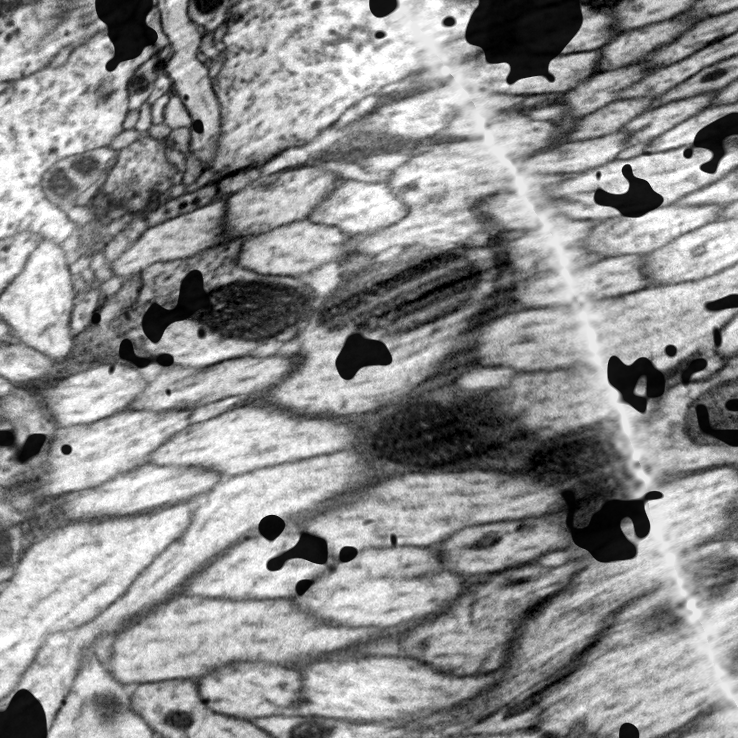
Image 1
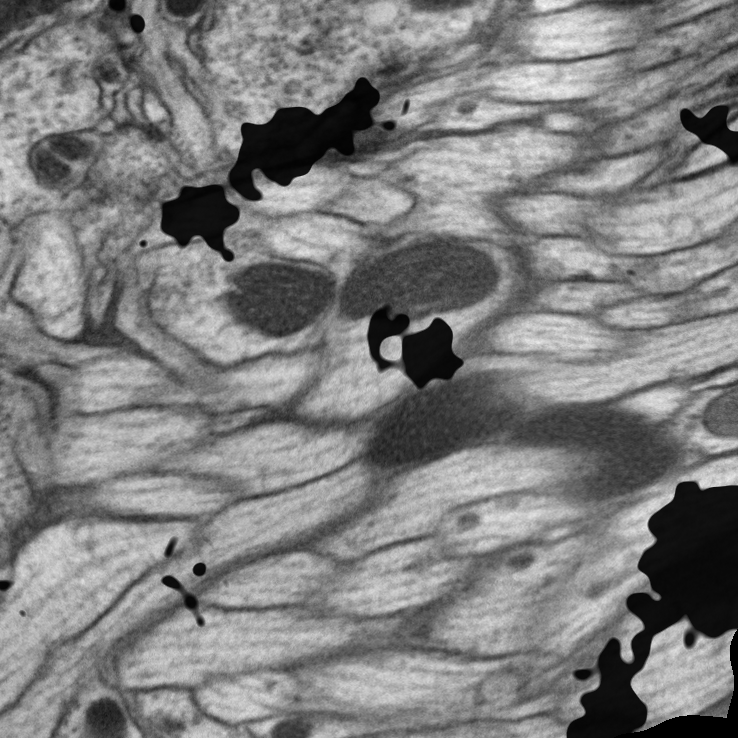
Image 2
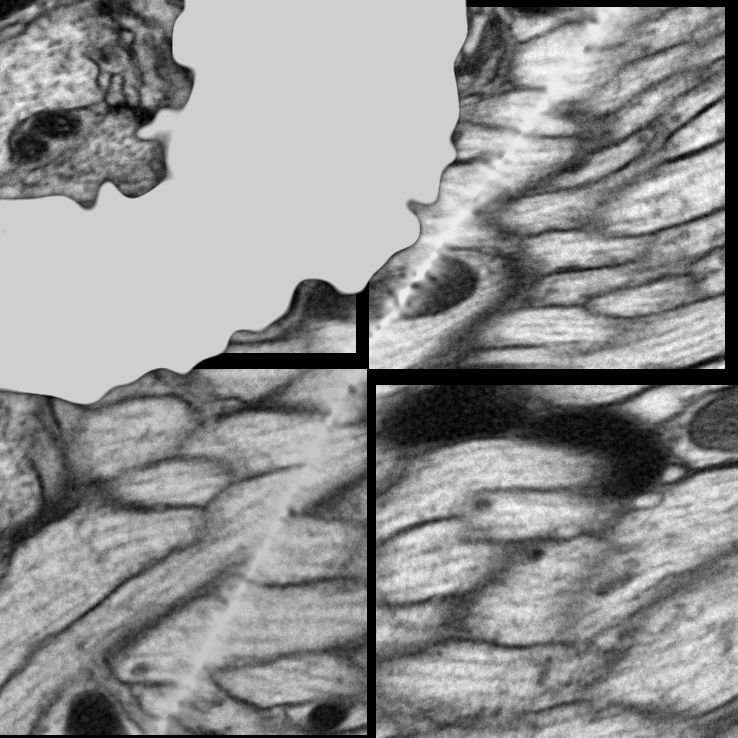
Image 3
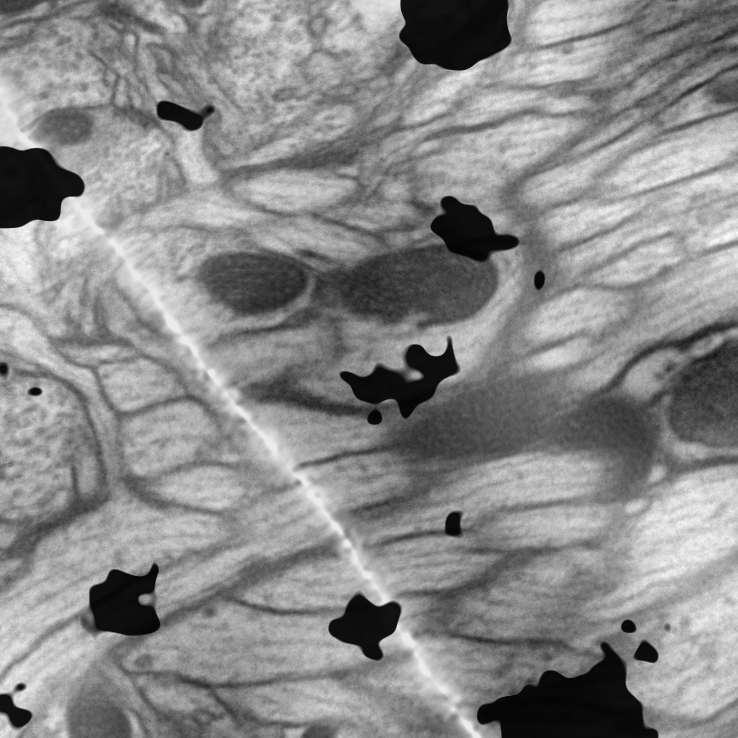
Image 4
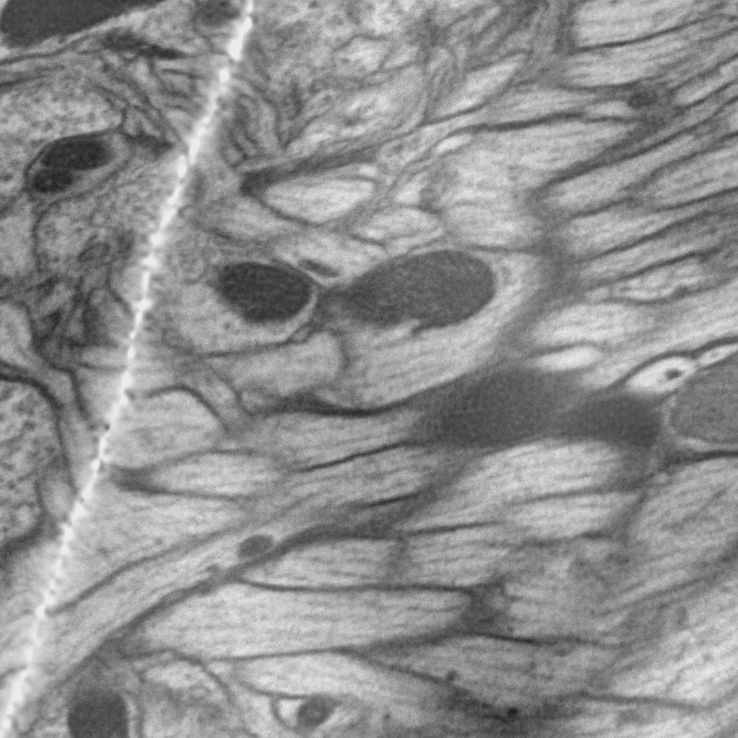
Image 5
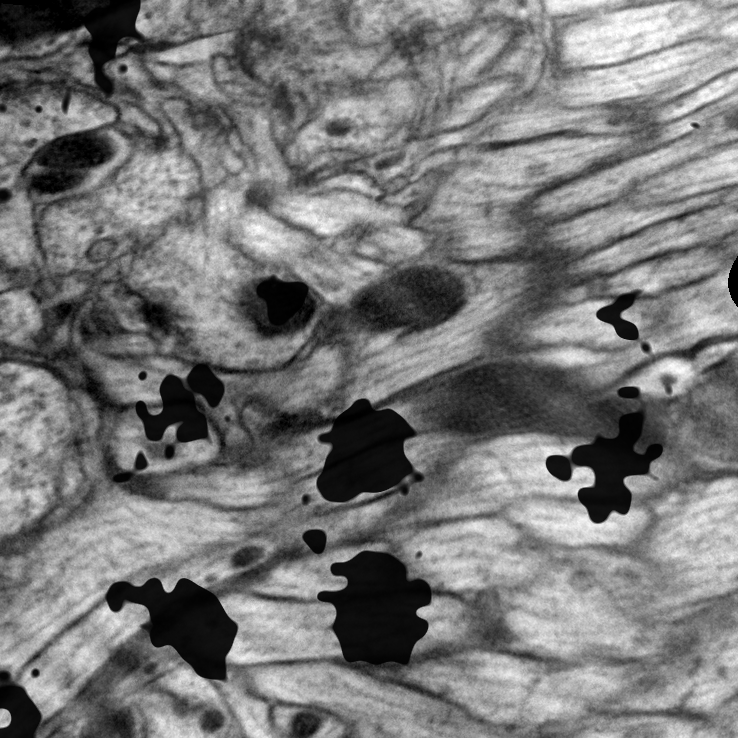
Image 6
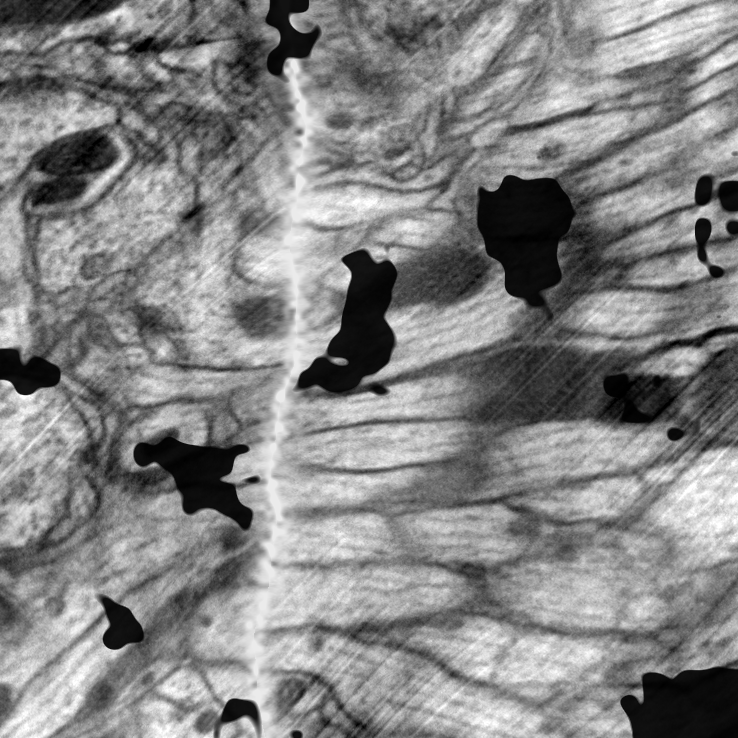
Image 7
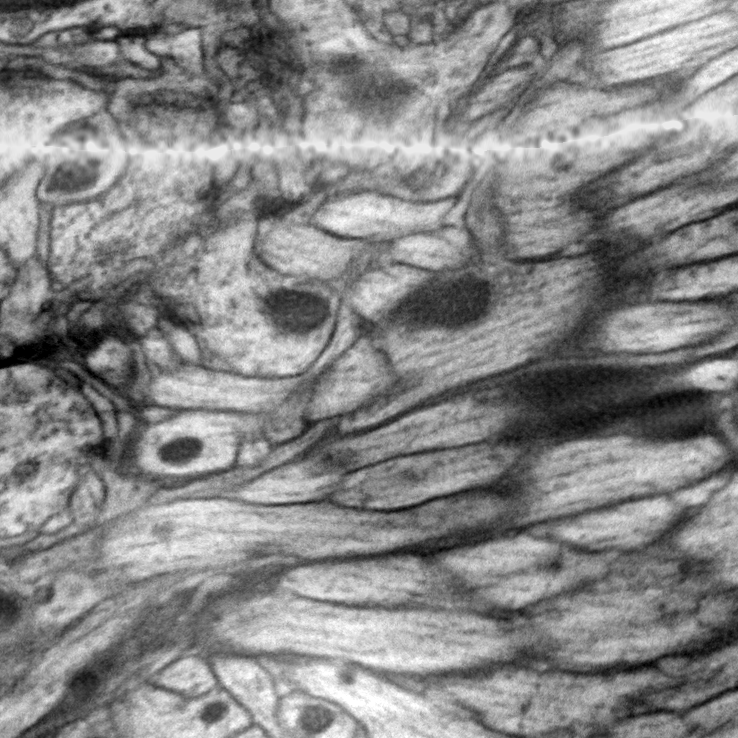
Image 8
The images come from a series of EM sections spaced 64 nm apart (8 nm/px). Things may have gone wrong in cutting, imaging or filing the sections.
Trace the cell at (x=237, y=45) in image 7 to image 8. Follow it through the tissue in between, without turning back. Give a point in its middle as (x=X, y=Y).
(x=187, y=49)

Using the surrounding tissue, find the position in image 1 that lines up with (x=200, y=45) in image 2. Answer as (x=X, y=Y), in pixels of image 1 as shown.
(x=227, y=40)

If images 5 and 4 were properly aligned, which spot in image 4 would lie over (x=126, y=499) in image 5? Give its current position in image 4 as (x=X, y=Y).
(x=144, y=509)

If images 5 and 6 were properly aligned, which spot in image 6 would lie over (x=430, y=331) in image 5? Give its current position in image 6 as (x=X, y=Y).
(x=410, y=336)

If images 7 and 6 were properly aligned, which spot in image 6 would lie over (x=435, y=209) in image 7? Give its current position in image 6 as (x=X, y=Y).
(x=416, y=227)

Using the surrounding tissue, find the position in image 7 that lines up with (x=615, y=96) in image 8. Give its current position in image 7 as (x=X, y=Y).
(x=628, y=80)

